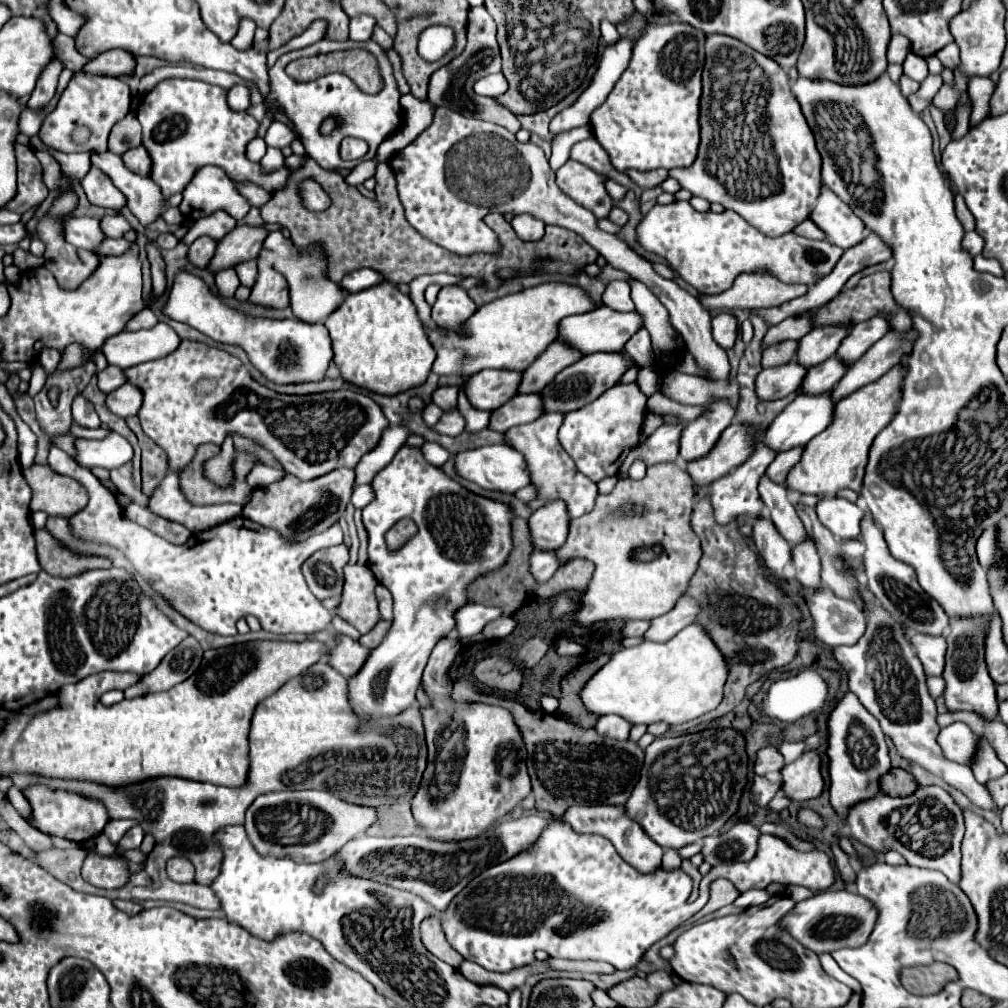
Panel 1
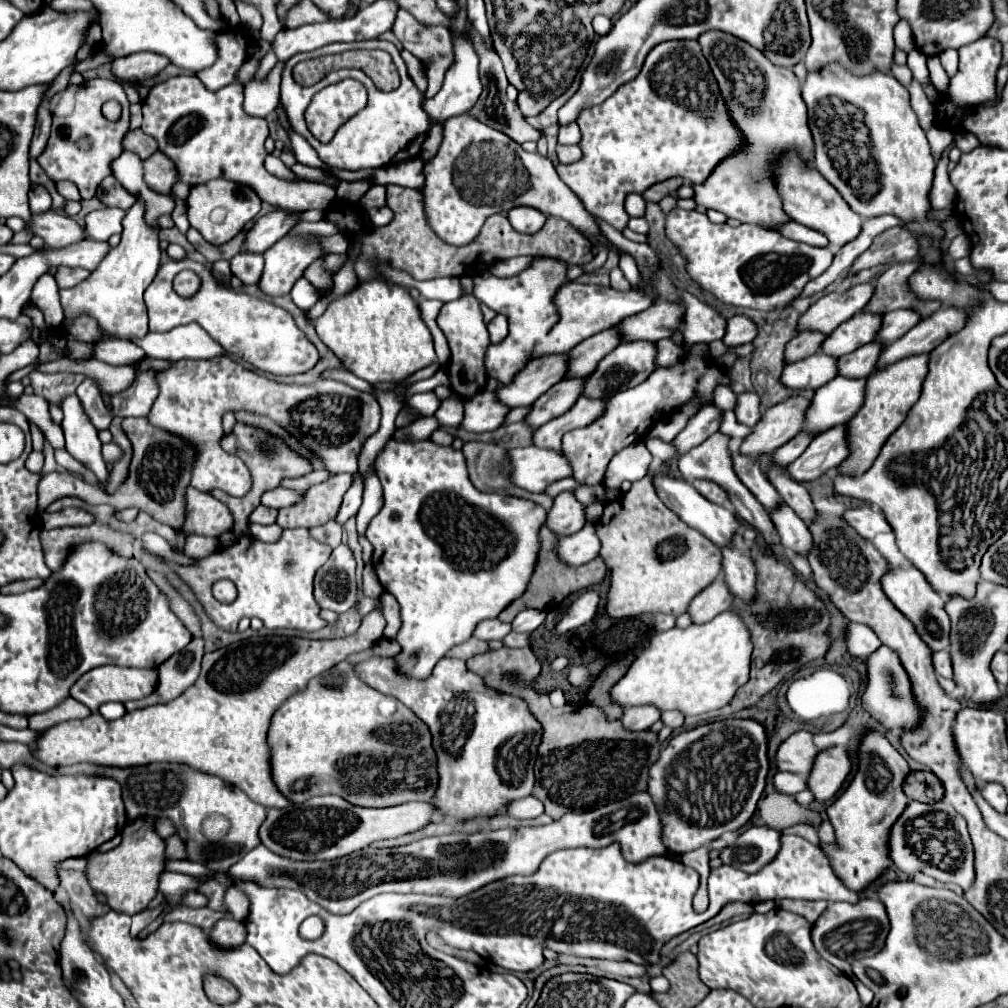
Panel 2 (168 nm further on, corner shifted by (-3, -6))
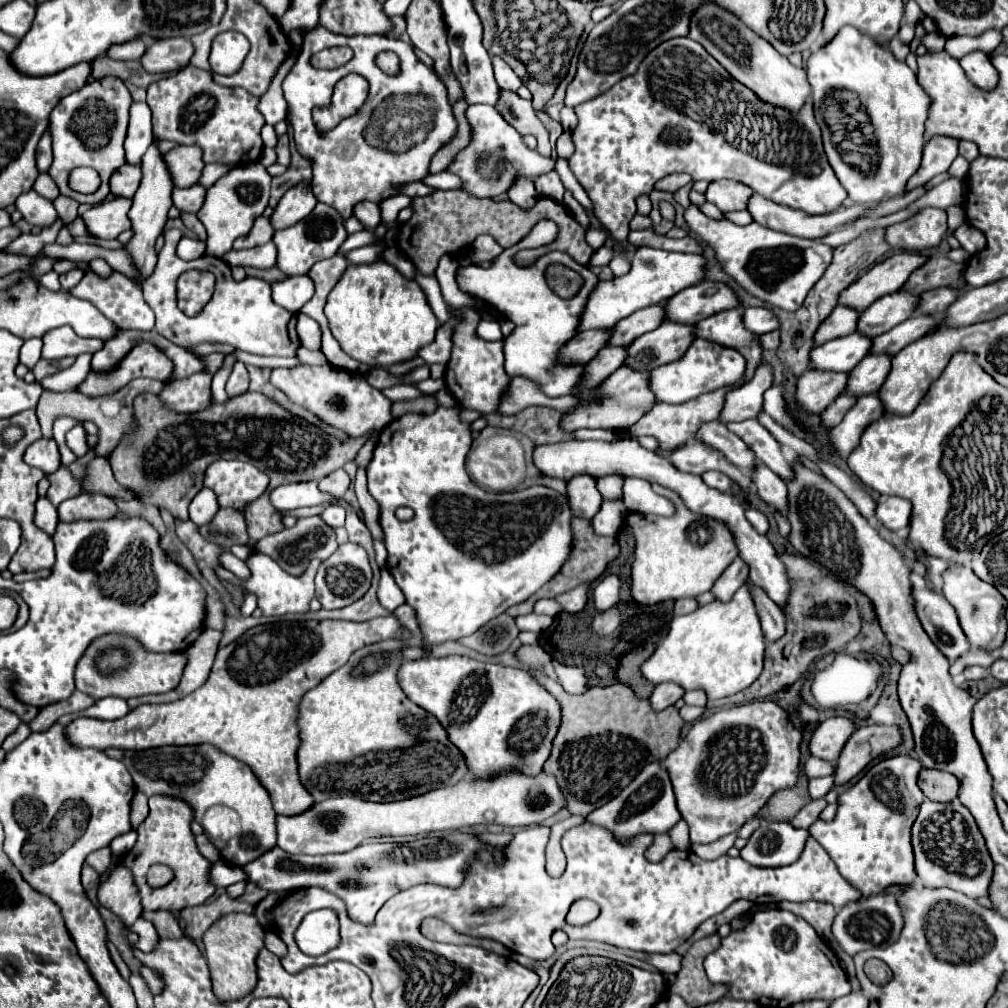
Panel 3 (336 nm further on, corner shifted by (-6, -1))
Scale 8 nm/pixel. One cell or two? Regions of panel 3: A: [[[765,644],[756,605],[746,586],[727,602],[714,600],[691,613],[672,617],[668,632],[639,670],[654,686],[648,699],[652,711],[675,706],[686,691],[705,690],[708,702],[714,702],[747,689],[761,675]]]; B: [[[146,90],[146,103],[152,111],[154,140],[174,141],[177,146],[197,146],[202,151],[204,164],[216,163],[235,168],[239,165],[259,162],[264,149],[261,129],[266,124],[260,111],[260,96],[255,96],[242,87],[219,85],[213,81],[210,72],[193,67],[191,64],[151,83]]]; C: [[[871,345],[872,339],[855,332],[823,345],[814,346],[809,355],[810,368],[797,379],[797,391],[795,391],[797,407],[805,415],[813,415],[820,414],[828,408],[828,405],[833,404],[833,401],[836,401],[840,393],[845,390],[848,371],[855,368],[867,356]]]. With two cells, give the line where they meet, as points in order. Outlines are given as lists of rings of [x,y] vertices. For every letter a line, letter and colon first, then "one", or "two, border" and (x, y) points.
A: two, border (654, 686), (660, 682), (673, 681), (685, 691)
B: one
C: two, border (810, 368), (829, 370), (847, 372)

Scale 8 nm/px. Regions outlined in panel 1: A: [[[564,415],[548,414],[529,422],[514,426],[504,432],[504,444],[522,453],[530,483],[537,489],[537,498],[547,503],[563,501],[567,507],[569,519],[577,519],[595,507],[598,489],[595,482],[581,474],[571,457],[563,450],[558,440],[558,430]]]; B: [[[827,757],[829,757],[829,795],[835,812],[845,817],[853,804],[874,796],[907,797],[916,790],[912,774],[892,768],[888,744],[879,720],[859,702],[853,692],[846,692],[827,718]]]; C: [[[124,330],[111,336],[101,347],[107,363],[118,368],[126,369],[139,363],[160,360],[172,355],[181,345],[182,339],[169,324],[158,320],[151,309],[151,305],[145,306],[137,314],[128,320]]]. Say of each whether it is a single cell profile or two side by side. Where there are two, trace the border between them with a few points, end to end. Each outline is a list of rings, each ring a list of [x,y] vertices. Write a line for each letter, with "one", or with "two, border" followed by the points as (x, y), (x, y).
A: one
B: two, border (891, 766), (878, 780), (881, 795)
C: two, border (158, 322), (151, 327), (140, 328), (135, 331), (123, 331)

